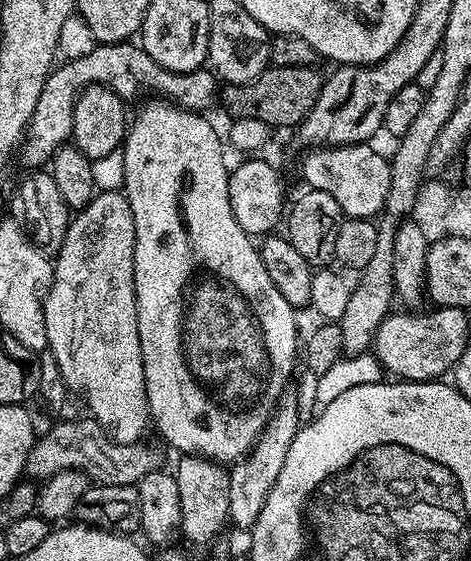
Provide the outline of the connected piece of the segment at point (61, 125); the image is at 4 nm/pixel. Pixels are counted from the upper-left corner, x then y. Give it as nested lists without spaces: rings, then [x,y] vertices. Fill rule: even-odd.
[[[130,40],[94,44],[91,47],[87,54],[82,54],[63,66],[55,65],[44,80],[36,112],[32,112],[32,120],[27,124],[20,143],[20,155],[22,154],[22,162],[26,168],[45,167],[51,156],[71,141],[74,132],[74,102],[90,86],[107,86],[123,100],[130,100],[138,93],[146,94],[151,90],[154,93],[151,95],[161,96],[183,110],[195,112],[206,112],[213,102],[219,101],[220,82],[213,69],[203,68],[183,74],[171,72],[156,64],[156,60],[152,60],[152,56],[148,56],[148,52],[141,45]]]

